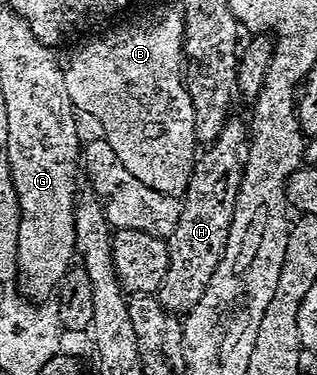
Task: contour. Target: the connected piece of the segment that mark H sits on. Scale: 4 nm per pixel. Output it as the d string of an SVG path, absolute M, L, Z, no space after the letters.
M226 119L219 138L193 161L191 178L176 213L177 225L173 233L167 236L170 264L159 289L159 299L169 312L188 314L199 298L203 298L203 290L207 290L211 274L215 274L217 264L221 261L227 246L227 234L231 230L235 198L241 185L242 148L246 140L246 121L244 124L241 120Z

